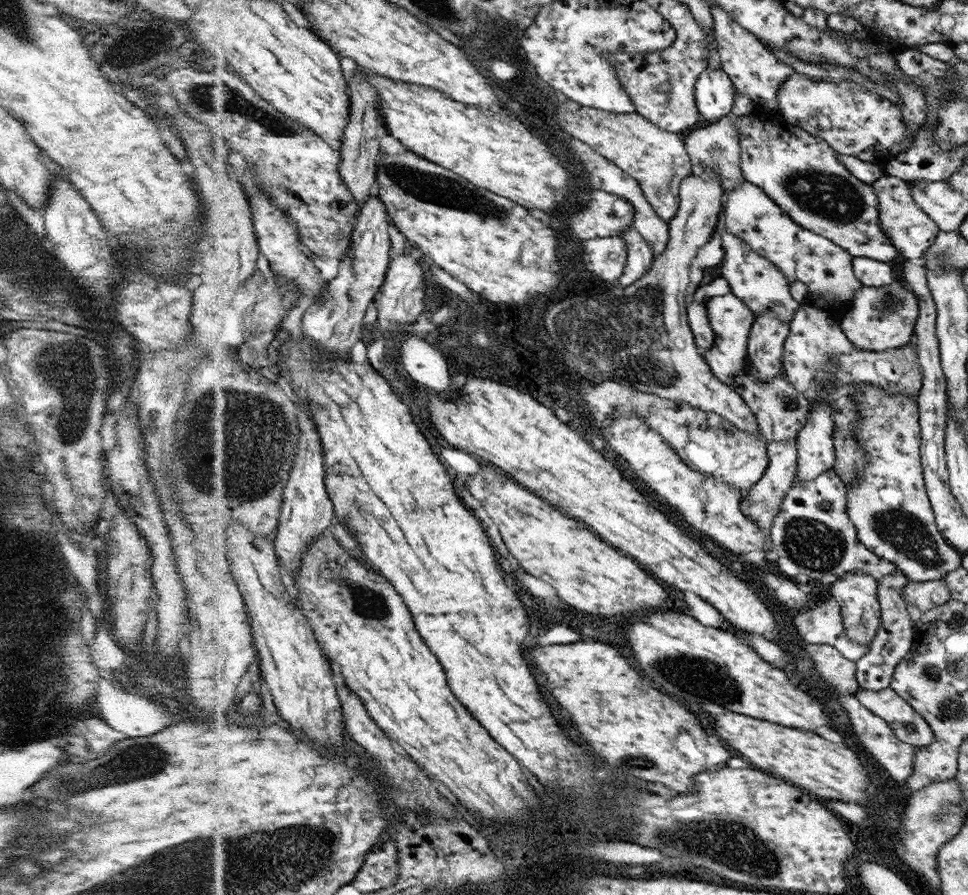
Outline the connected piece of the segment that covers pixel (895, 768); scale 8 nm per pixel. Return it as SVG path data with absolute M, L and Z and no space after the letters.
M839 695L838 700L848 713L852 732L856 736L856 740L862 744L862 748L872 756L872 760L884 772L888 772L894 780L904 782L913 773L913 756L917 747L898 740L886 721L881 720L879 716L864 708L855 695Z

